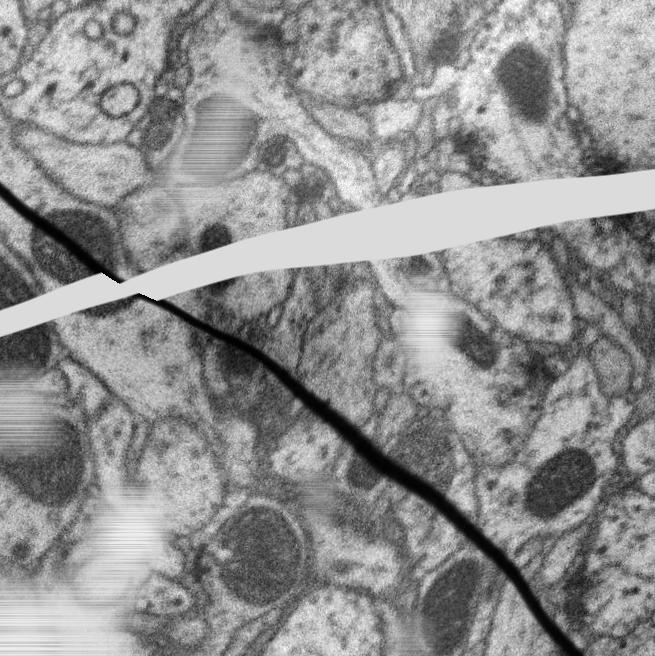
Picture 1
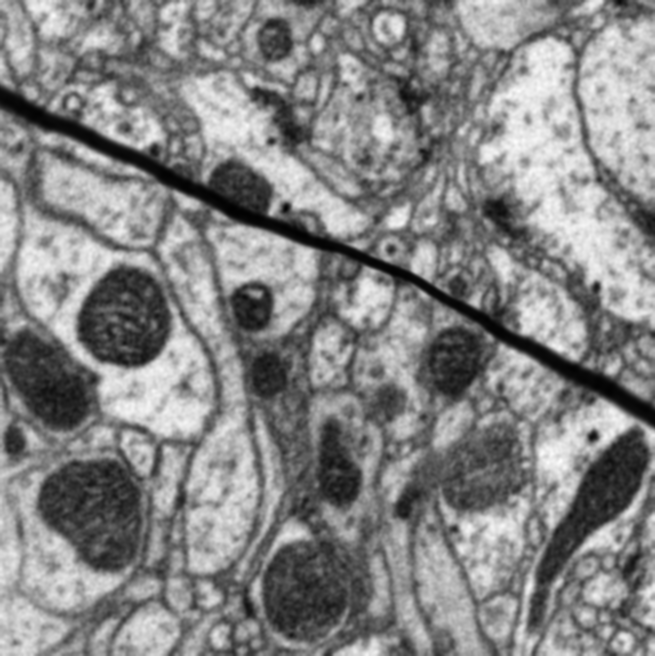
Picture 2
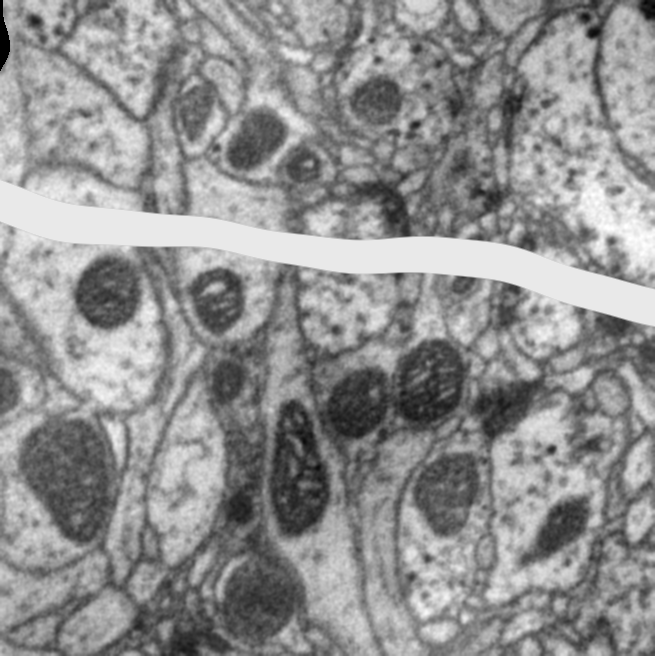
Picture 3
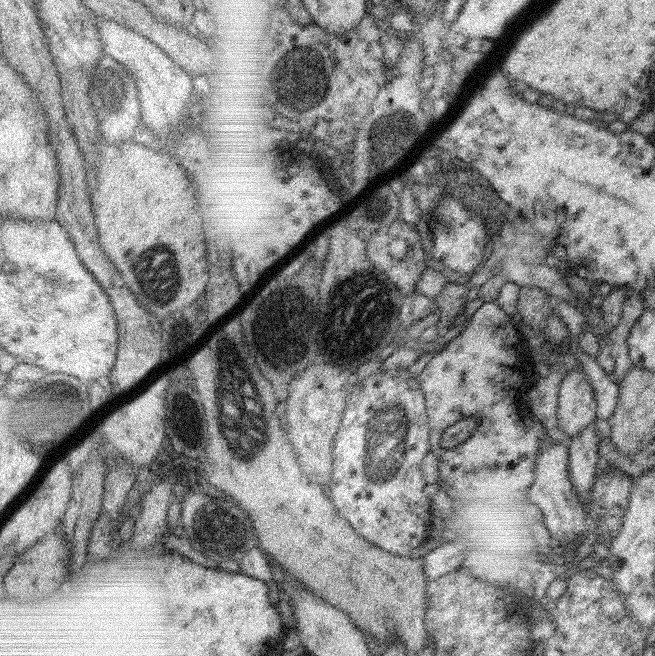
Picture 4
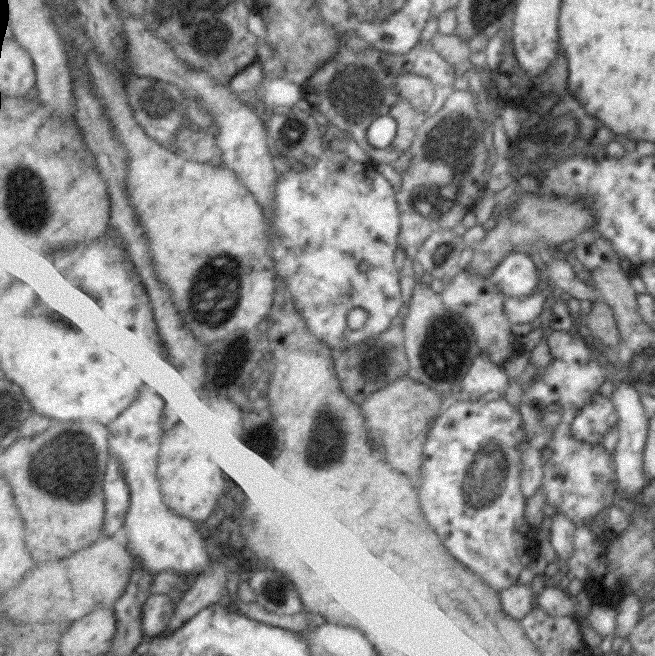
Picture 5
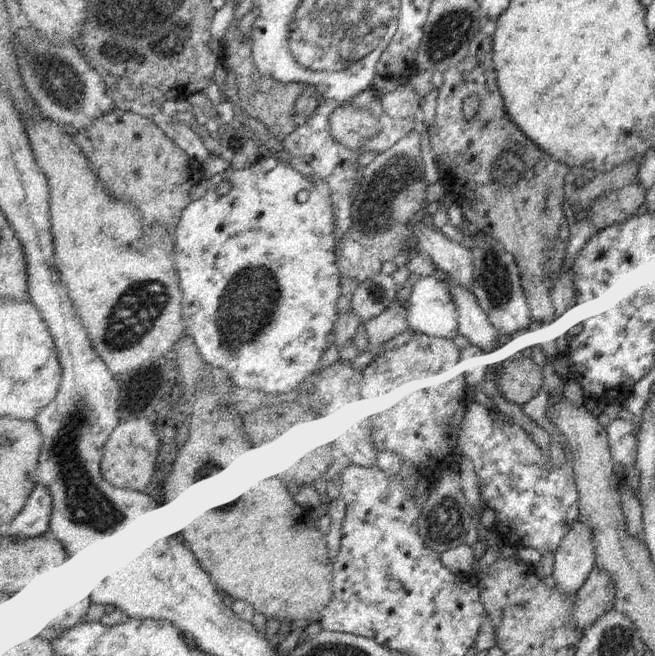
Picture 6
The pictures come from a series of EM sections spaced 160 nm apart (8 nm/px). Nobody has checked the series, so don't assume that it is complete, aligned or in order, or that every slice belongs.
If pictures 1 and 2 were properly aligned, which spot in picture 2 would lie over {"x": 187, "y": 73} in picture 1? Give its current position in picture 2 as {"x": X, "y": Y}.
{"x": 205, "y": 140}

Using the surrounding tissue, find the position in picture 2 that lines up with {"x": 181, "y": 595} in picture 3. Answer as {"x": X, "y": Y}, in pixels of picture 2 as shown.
{"x": 219, "y": 601}

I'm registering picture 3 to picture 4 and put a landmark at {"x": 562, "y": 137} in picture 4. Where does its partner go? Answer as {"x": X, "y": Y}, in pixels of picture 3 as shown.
{"x": 654, "y": 209}

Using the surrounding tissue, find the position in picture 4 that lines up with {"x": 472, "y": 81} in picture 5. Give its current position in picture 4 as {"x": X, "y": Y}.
{"x": 413, "y": 76}

